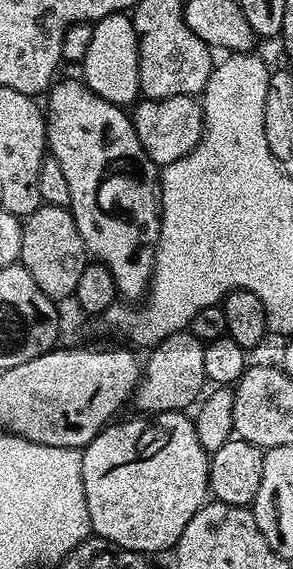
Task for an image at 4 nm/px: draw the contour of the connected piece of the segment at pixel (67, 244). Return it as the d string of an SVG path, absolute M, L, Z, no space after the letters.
M41 204L23 222L23 227L19 264L30 271L34 283L38 283L38 287L42 287L45 295L53 301L60 303L63 302L63 297L71 298L78 287L78 278L82 276L89 260L88 250L84 247L82 235L78 235L71 208Z

